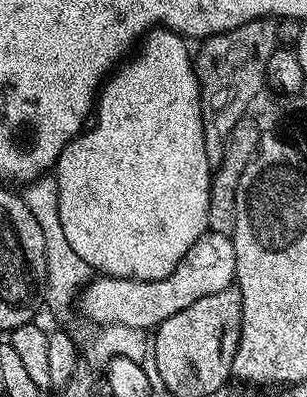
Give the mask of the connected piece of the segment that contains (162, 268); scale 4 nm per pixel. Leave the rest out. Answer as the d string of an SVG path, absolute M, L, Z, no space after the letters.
M165 28L151 30L142 39L133 57L123 61L118 69L106 79L96 99L96 117L92 125L65 146L58 157L58 165L52 171L60 192L60 224L64 228L64 236L70 241L74 251L84 260L84 264L88 264L91 271L99 275L108 278L135 278L149 282L160 280L168 276L172 268L176 268L176 264L180 264L184 252L188 252L188 248L196 244L198 237L207 233L212 167L208 152L204 148L202 97L198 87L198 77L194 71L194 60L191 51L186 51L182 45L184 45L184 39L175 30Z

